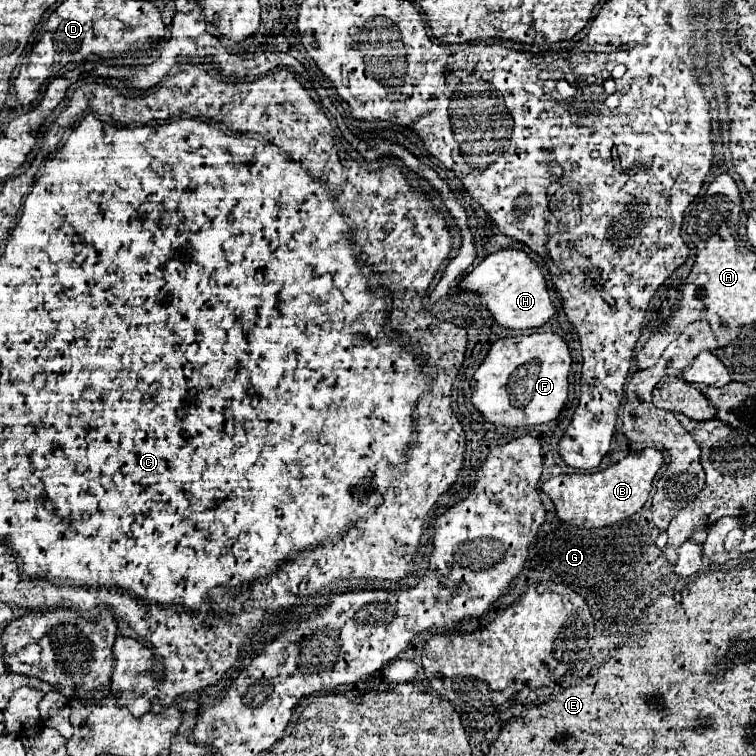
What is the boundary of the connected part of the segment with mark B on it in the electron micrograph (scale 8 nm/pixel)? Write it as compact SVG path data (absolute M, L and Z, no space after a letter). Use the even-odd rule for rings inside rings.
M647 447L643 451L629 453L619 463L613 463L597 473L553 475L541 485L541 491L553 499L555 511L561 521L581 527L607 527L633 515L643 507L643 503L649 497L653 479L663 465L665 465L663 453L655 447Z

